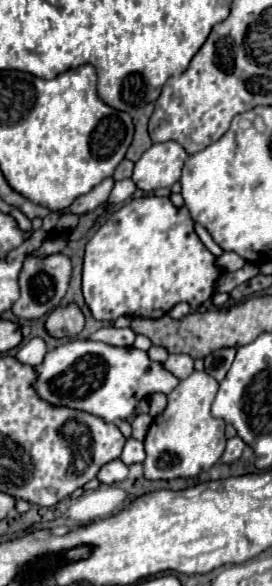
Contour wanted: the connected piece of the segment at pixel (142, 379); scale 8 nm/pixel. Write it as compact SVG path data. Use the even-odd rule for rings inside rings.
M74 339L48 351L44 363L36 367L36 373L40 375L40 379L36 381L36 389L40 391L40 395L44 395L44 399L48 399L50 403L60 403L88 411L92 415L100 415L108 423L130 417L134 405L148 393L170 393L178 385L178 379L168 373L162 363L150 361L146 351L128 351L122 347L86 339Z

